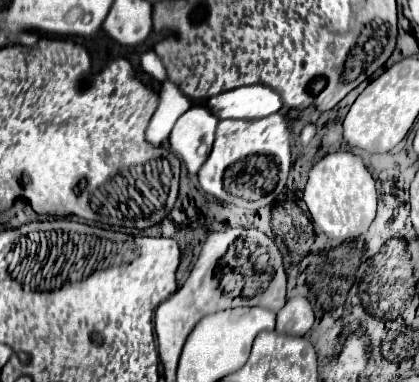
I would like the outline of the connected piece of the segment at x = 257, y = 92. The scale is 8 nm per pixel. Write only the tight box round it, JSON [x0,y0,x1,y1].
[206,86,282,118]

